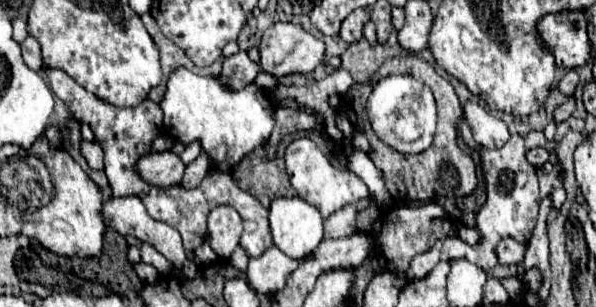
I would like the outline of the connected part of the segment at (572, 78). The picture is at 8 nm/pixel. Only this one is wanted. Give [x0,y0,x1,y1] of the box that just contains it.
[559,69,579,97]

